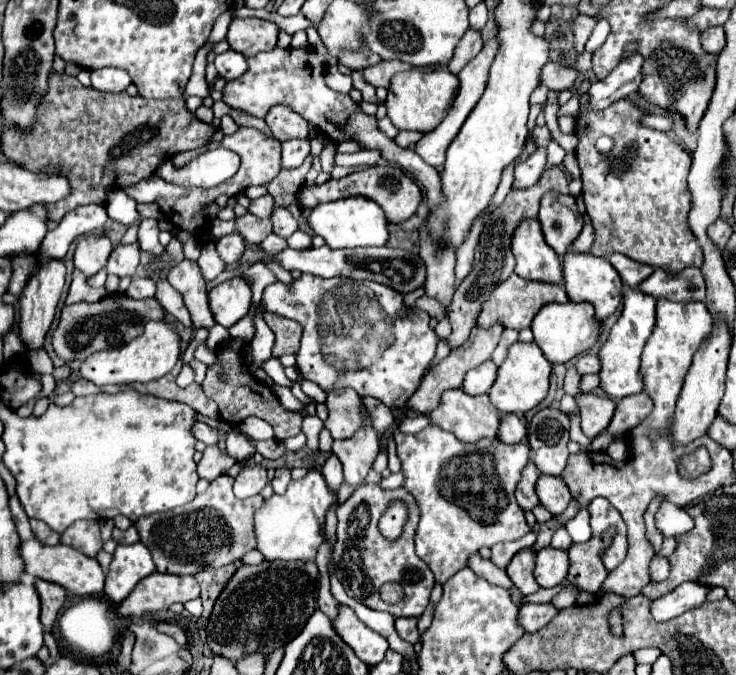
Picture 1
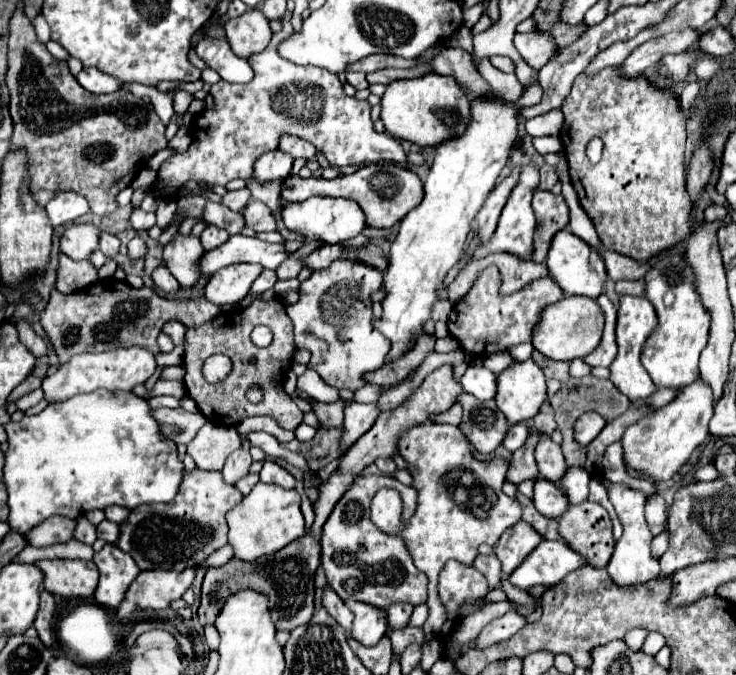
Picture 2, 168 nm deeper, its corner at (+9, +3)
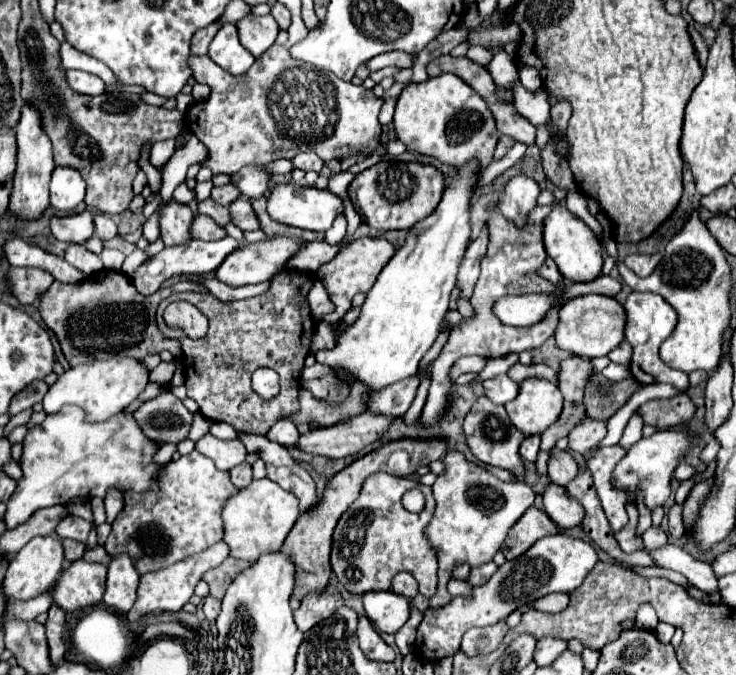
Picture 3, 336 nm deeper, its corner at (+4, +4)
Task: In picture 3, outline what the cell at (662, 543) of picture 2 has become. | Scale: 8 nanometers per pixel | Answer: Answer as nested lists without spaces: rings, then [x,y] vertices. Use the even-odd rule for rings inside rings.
[[[672,504],[668,510],[668,534],[674,538],[680,538],[684,534],[684,522],[682,522],[682,504]]]

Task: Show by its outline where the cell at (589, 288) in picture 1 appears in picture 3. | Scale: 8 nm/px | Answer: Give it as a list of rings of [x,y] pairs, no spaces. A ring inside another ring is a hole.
[[[554,204],[544,222],[544,248],[548,256],[556,262],[562,276],[570,282],[588,282],[594,280],[602,272],[602,248],[592,234],[592,230],[584,224],[584,220],[576,218],[564,204]]]

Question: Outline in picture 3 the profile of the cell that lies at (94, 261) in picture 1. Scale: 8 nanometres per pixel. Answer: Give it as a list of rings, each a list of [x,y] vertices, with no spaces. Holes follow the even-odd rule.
[[[84,210],[80,214],[72,214],[72,216],[64,216],[64,218],[54,216],[54,218],[50,218],[50,230],[62,242],[84,244],[94,234],[92,212]]]

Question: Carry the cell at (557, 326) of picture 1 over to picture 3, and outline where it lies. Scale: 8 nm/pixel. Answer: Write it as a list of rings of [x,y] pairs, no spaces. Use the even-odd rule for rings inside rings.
[[[586,294],[568,300],[560,308],[560,324],[554,332],[554,338],[556,346],[570,354],[598,358],[606,356],[610,350],[616,348],[616,344],[624,342],[624,328],[626,328],[626,310],[616,298],[602,294]]]

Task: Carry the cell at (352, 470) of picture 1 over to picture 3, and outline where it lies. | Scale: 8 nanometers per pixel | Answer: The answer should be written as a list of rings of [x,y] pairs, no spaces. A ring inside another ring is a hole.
[[[406,378],[394,386],[388,386],[386,390],[374,394],[374,398],[370,400],[370,412],[378,412],[378,414],[388,414],[388,416],[404,416],[404,412],[410,408],[416,390],[418,390],[420,378]]]

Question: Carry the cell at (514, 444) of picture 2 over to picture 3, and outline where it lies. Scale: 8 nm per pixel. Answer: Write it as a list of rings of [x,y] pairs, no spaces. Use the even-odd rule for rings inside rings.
[[[528,436],[520,446],[520,454],[528,462],[536,462],[538,450],[540,450],[540,436]]]

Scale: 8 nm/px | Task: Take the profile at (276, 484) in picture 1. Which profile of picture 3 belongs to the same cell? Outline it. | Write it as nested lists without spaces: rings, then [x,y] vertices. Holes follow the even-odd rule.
[[[238,432],[238,440],[250,454],[256,452],[264,460],[270,480],[274,480],[300,500],[300,512],[308,512],[308,508],[314,508],[318,504],[312,476],[288,454],[282,444],[272,442],[266,436],[247,432]]]

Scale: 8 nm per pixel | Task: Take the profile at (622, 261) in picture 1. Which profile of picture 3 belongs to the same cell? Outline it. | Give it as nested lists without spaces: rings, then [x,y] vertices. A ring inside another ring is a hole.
[[[630,254],[626,256],[624,264],[634,270],[638,276],[648,276],[652,274],[652,270],[656,268],[656,264],[660,262],[662,254],[652,254],[652,256],[644,256],[644,254]]]

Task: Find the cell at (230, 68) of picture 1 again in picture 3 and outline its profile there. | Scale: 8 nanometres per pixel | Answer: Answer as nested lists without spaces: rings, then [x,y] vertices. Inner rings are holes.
[[[224,24],[218,34],[214,36],[208,56],[226,72],[240,76],[244,74],[252,64],[254,64],[254,56],[240,44],[238,40],[238,30],[234,24]]]

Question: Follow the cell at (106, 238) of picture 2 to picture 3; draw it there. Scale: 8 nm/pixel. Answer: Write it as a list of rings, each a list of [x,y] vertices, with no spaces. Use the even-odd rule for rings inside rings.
[[[96,214],[94,216],[94,234],[100,238],[100,240],[110,240],[118,234],[116,230],[116,224],[110,216],[106,214]]]

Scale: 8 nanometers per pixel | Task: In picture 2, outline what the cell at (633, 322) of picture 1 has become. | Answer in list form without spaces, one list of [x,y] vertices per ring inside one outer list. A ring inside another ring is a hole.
[[[625,295],[621,297],[621,305],[617,311],[617,357],[613,359],[613,365],[609,365],[609,381],[613,381],[613,385],[617,385],[617,389],[621,389],[621,393],[625,393],[631,401],[637,399],[645,399],[647,395],[651,395],[655,391],[655,385],[649,377],[649,373],[643,369],[639,355],[641,355],[641,347],[645,343],[645,339],[651,335],[651,331],[657,325],[657,315],[653,305],[649,303],[647,297],[633,297],[633,295]]]

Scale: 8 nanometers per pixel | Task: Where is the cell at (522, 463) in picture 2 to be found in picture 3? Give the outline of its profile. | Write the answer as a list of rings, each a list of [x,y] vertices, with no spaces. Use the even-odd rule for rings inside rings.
[[[570,356],[560,362],[558,370],[558,388],[564,394],[564,410],[554,426],[550,426],[542,434],[542,446],[540,450],[550,450],[558,442],[558,438],[568,436],[570,430],[586,420],[586,408],[582,404],[584,398],[584,388],[594,374],[590,358],[584,356]]]

